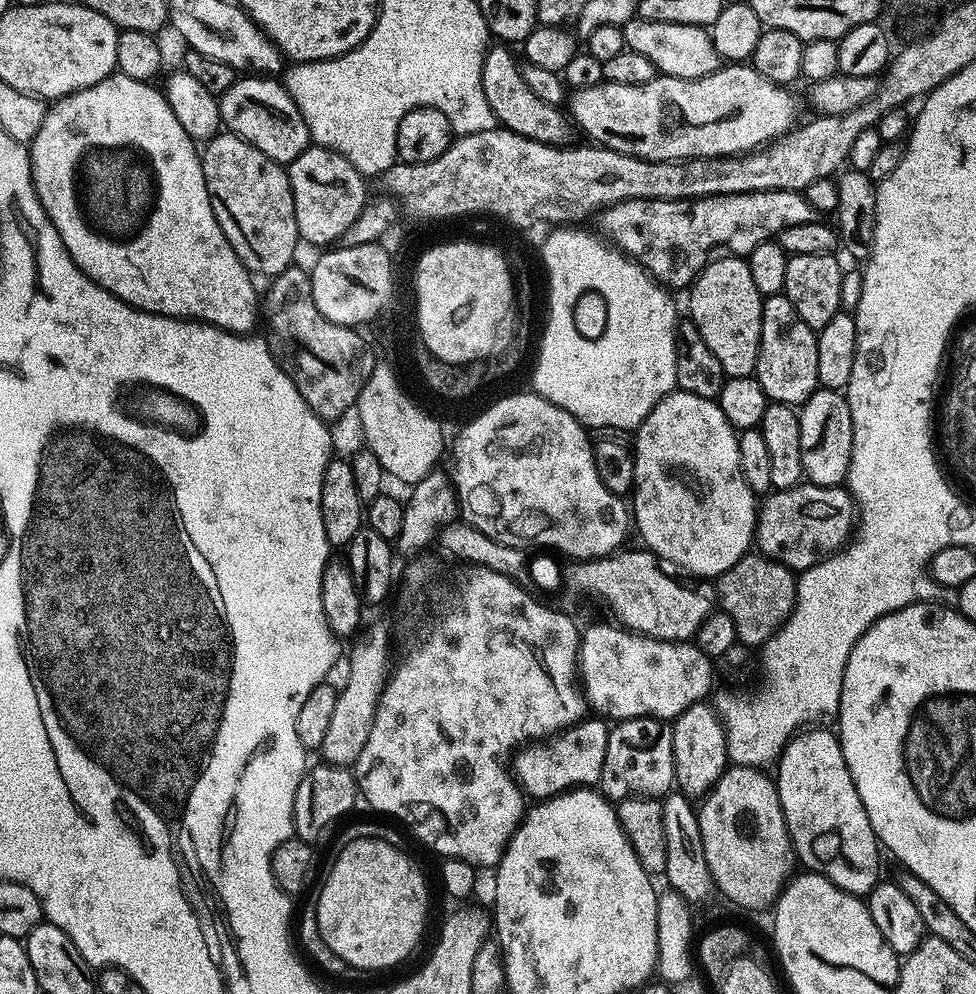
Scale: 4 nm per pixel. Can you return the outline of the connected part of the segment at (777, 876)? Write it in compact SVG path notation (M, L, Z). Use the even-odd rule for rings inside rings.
M743 766L729 767L720 775L712 791L699 805L700 833L702 846L706 854L706 862L712 871L712 879L717 889L724 891L728 900L741 904L744 908L764 908L775 905L789 883L794 864L792 839L788 837L788 827L784 821L784 811L780 805L780 795L773 777L759 768Z

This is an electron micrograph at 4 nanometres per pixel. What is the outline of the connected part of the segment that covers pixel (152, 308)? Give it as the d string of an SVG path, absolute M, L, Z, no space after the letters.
M113 74L102 78L102 82L98 82L94 86L89 88L82 88L78 92L72 92L69 96L62 96L59 100L55 101L45 111L44 120L40 124L40 128L37 129L35 136L30 141L30 165L32 167L32 187L36 190L36 199L40 201L40 207L45 216L48 217L48 221L58 230L58 234L62 238L62 242L66 246L66 250L70 254L70 258L76 264L77 268L80 268L92 281L96 284L101 284L106 291L110 294L114 294L122 302L126 302L131 308L135 308L141 312L152 312L158 316L174 316L177 318L187 318L195 320L197 322L203 322L206 324L215 324L218 328L223 328L225 332L235 332L237 334L248 334L252 327L256 324L256 288L252 285L253 277L250 275L248 267L243 264L238 258L238 254L230 246L230 242L226 238L226 234L222 234L222 226L218 226L218 218L214 214L212 209L212 203L210 202L210 194L206 190L206 178L204 177L204 165L202 163L201 153L198 151L197 145L193 143L193 140L187 136L186 130L178 122L178 118L175 117L174 110L168 105L165 93L158 87L153 86L151 83L143 80L135 80L129 76L121 76L119 74Z

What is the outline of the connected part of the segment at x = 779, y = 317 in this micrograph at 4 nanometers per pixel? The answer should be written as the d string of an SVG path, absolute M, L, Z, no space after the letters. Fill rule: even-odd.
M781 294L763 297L762 326L760 327L760 353L756 363L755 378L768 395L769 401L777 404L802 406L818 390L818 342L817 333L802 318L797 310Z

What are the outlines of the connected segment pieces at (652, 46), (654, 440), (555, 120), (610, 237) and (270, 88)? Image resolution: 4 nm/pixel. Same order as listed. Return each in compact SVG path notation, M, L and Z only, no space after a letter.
M633 18L623 25L623 29L625 45L631 51L650 58L650 62L654 62L657 73L693 80L708 76L722 67L722 57L716 50L708 28Z
M673 390L668 395L663 396L659 402L650 410L650 414L642 421L639 428L635 429L636 446L634 445L635 457L635 483L634 491L631 493L630 512L634 517L634 528L640 531L640 536L644 539L643 547L647 551L655 554L661 561L669 560L672 564L677 564L680 568L685 568L688 572L700 576L696 578L719 578L723 572L730 570L734 562L738 562L753 547L756 534L756 518L758 515L758 496L750 490L746 478L742 474L740 465L740 455L738 454L738 442L740 437L737 429L722 414L719 403L716 400L707 400L698 394L690 394Z
M496 47L487 53L484 60L484 92L497 121L511 132L516 132L528 140L557 146L567 145L571 141L568 139L571 138L572 132L574 133L569 117L565 113L564 117L557 105L542 102L542 98L534 94L530 86L526 86L518 63L516 64L515 58L504 49L507 47Z
M739 192L729 196L703 196L701 200L622 200L607 205L599 216L605 241L639 262L644 271L661 285L669 289L687 289L708 265L715 248L728 244L727 251L731 255L747 258L759 244L779 237L784 229L810 222L814 219L814 211L799 192Z
M237 79L230 86L230 90L226 90L223 96L219 97L223 127L250 142L250 146L262 150L262 154L266 154L277 164L287 166L294 158L298 158L298 154L310 147L306 122L279 79L252 79L256 80Z

